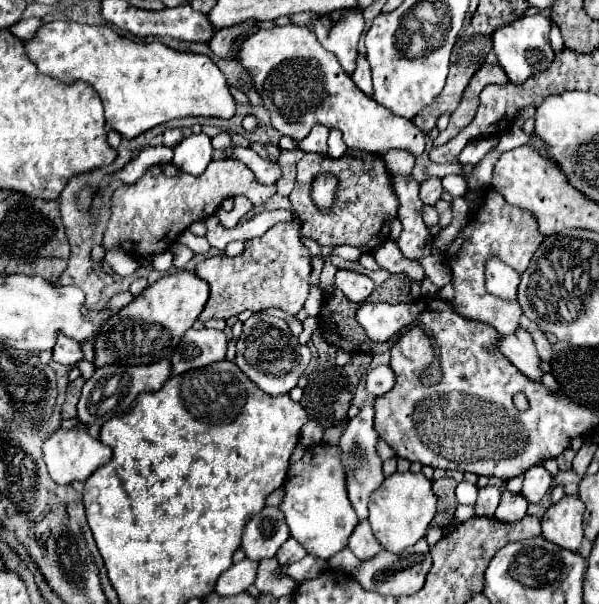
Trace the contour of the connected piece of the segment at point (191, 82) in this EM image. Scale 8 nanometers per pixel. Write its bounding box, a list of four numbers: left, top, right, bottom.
[23,22,235,140]

